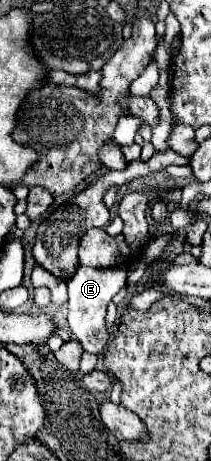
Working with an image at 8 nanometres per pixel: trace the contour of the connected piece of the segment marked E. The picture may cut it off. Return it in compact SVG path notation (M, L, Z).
M78 266L76 274L68 280L68 296L70 296L68 328L86 352L92 352L92 354L104 352L110 338L106 328L106 306L124 284L126 284L126 272L118 272L112 268L86 268L86 266Z

